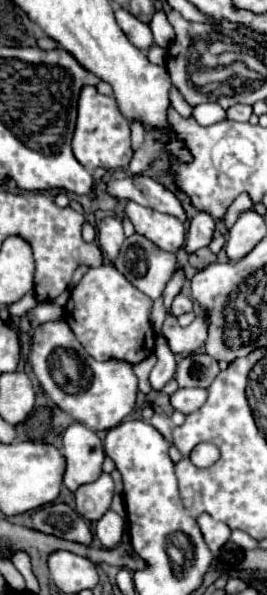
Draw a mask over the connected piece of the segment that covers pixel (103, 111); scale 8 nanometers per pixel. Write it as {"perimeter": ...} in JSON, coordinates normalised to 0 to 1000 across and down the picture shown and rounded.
{"perimeter":[[[318,143],[303,150],[296,176],[288,176],[288,207],[273,220],[273,261],[281,267],[333,287],[363,281],[393,284],[468,284],[498,264],[491,250],[491,220],[468,197],[453,197],[453,187],[438,183],[438,173],[423,163],[378,160],[356,146]]]}

